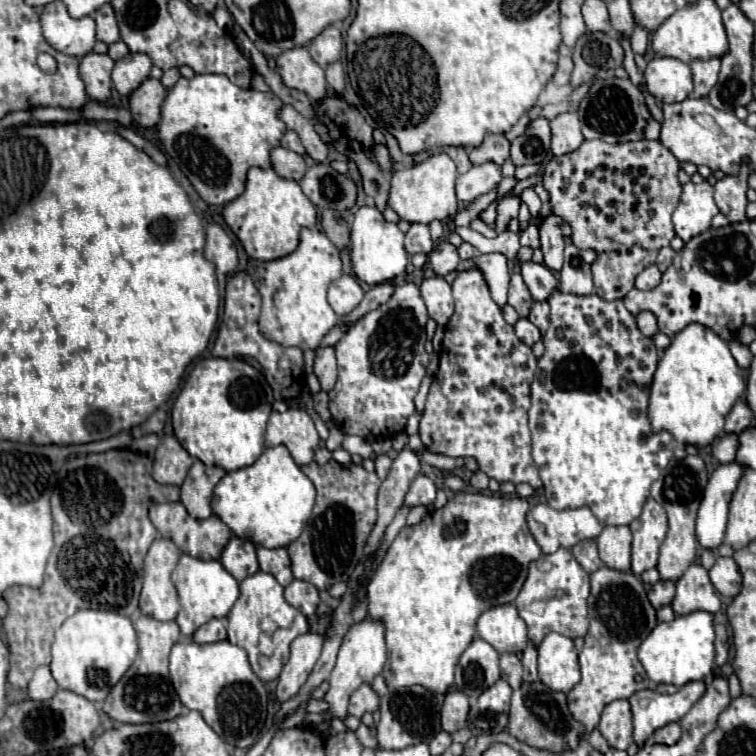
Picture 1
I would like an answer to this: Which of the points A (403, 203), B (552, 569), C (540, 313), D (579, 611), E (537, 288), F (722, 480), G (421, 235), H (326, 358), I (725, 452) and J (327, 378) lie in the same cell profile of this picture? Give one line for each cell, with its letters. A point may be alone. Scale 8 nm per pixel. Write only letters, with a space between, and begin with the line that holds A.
A
B D
C
E
F
G
H J
I

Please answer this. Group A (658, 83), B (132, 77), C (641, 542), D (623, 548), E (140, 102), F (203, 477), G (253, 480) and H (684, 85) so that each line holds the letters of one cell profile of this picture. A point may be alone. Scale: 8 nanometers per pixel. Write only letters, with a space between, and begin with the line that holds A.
A H
B
C
D
E
F
G

